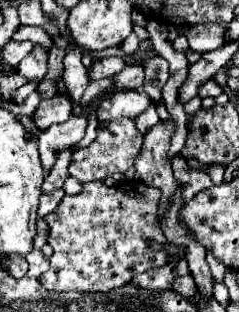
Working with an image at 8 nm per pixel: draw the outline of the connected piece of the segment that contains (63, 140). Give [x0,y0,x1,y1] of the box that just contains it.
[18,114,86,172]

